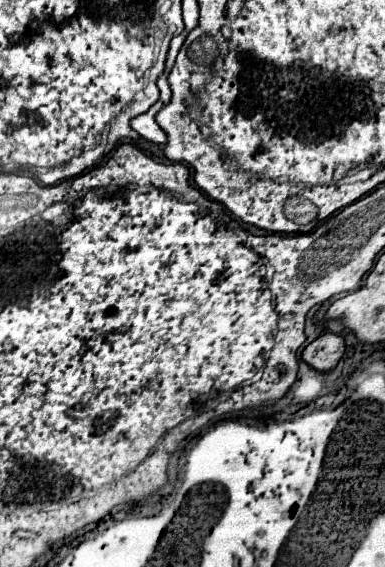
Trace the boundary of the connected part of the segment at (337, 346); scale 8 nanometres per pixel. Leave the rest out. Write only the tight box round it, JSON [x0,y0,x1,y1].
[301,333,345,373]

